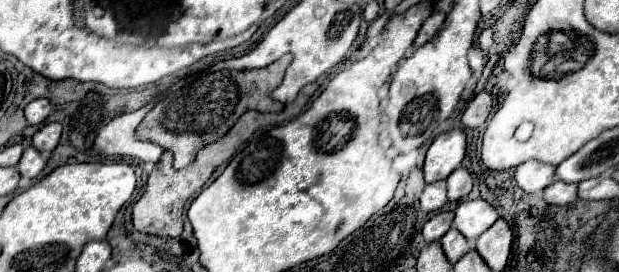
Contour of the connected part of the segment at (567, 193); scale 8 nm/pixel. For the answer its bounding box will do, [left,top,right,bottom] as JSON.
[542,181,578,205]

